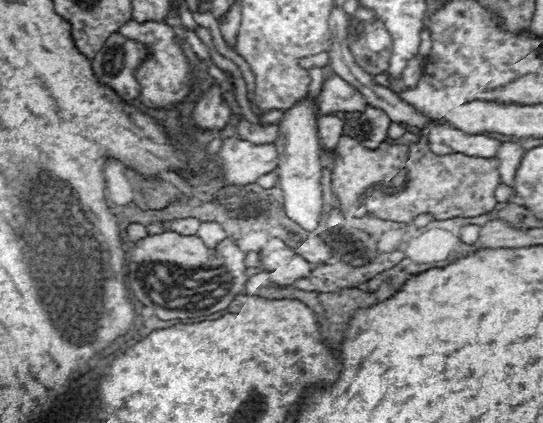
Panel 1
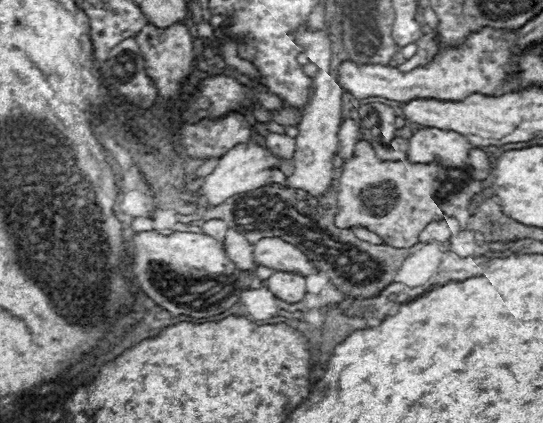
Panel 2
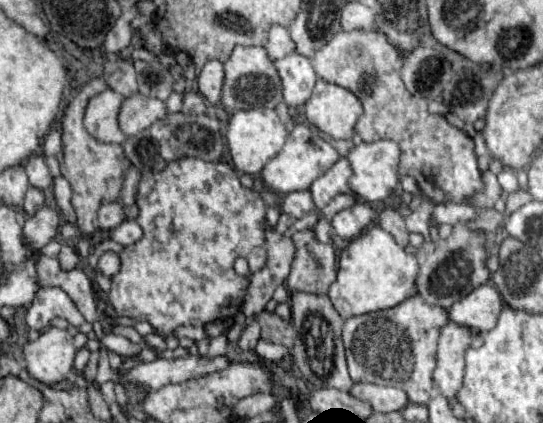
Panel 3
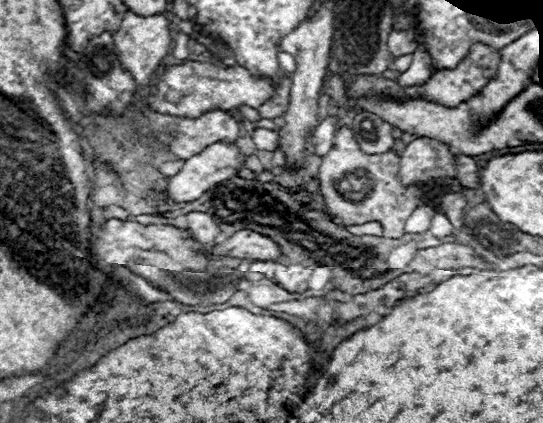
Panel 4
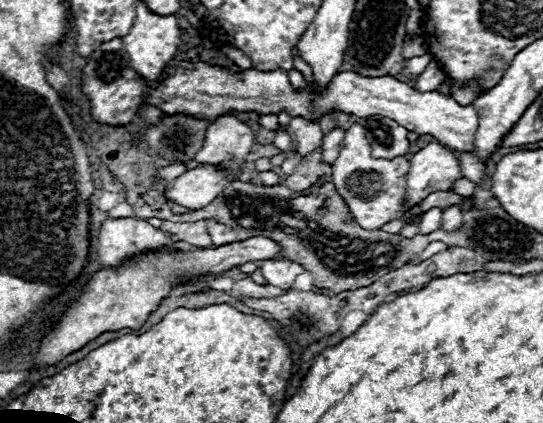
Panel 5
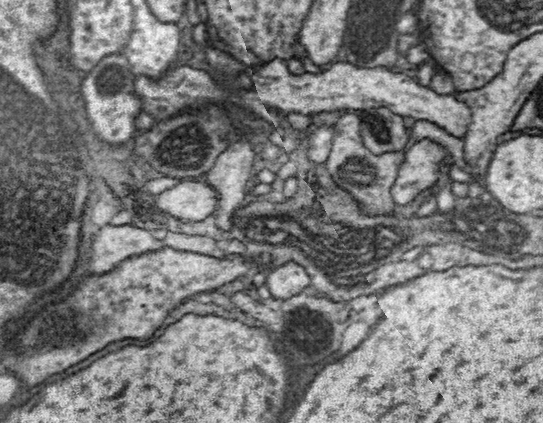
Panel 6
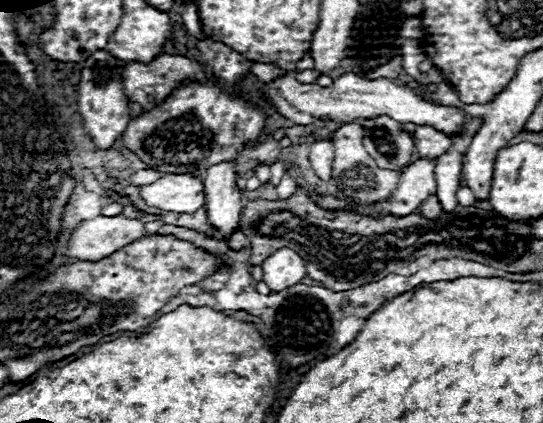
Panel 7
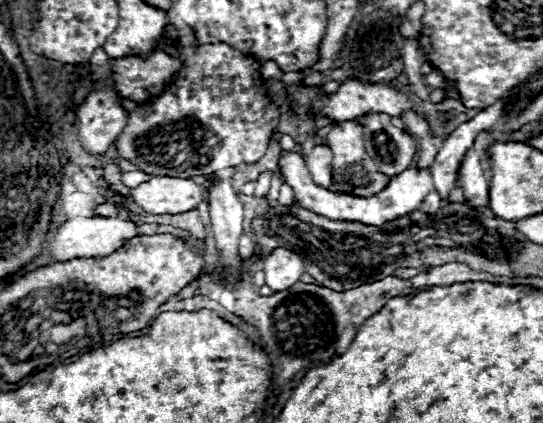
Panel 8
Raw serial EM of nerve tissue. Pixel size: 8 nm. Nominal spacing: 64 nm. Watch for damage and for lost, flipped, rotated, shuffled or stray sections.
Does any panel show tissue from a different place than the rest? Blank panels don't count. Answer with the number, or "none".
3

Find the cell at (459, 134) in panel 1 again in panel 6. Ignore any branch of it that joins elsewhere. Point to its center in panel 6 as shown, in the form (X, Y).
(418, 173)

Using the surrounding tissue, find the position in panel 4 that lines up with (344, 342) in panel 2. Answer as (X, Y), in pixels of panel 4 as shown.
(350, 334)

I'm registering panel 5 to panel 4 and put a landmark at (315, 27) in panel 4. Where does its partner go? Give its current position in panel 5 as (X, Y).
(328, 28)

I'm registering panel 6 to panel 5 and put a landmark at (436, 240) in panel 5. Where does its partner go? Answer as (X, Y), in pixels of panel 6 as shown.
(432, 231)

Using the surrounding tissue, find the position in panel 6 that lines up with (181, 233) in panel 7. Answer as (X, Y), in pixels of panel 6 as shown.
(185, 242)

